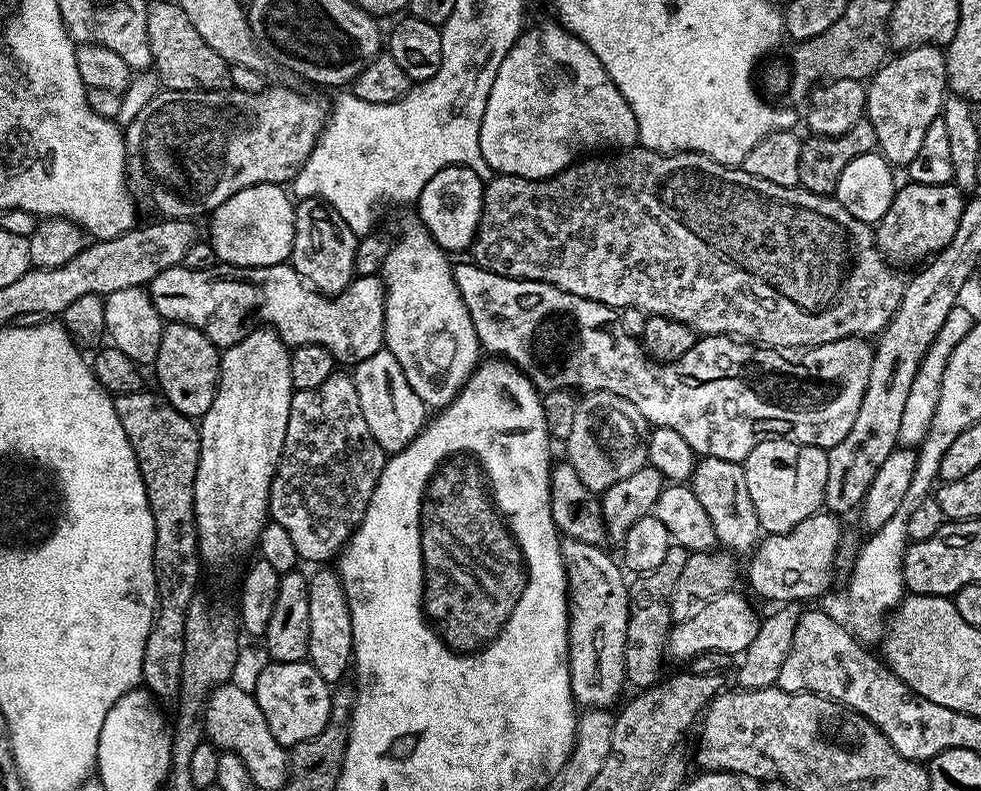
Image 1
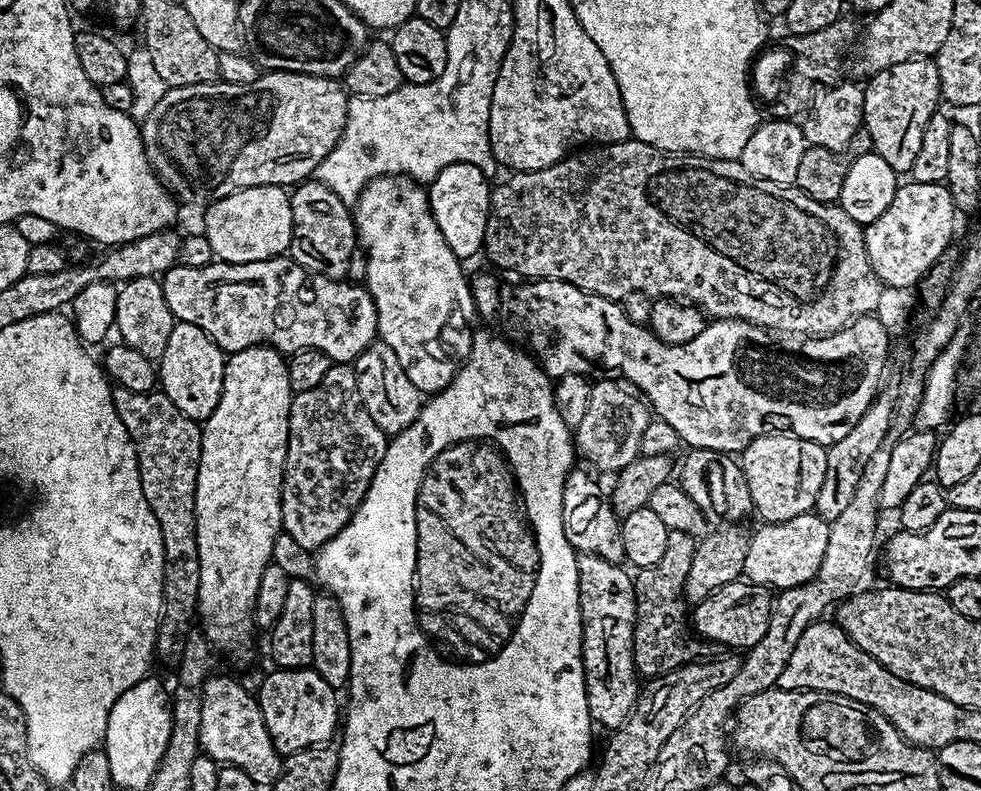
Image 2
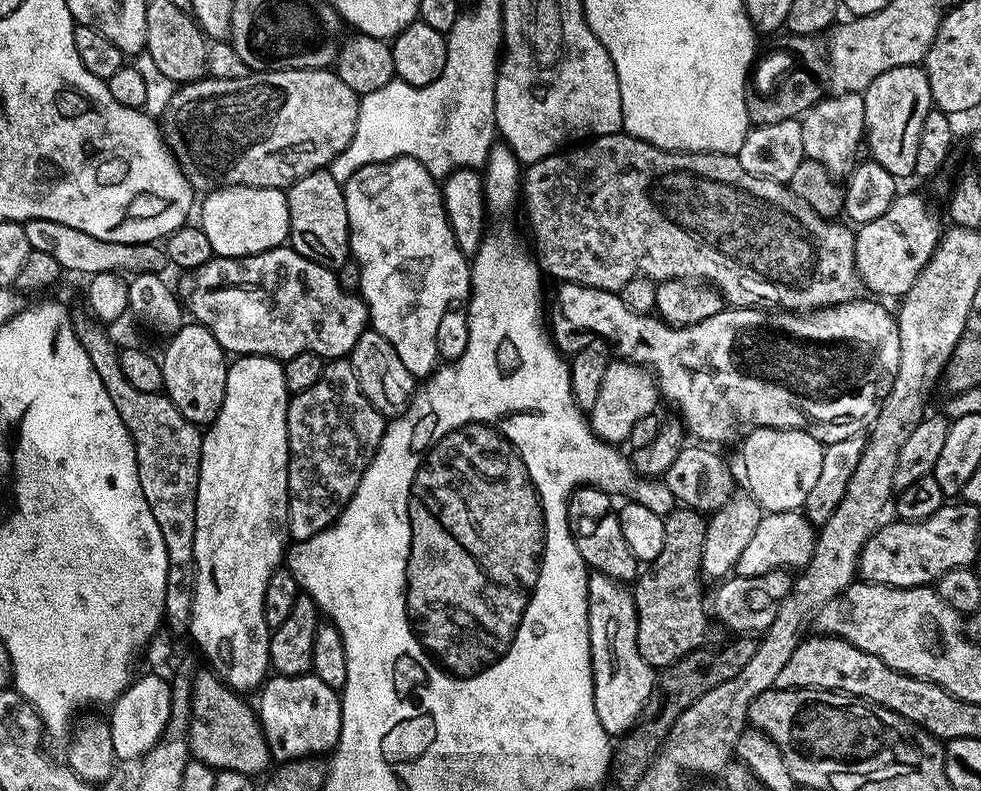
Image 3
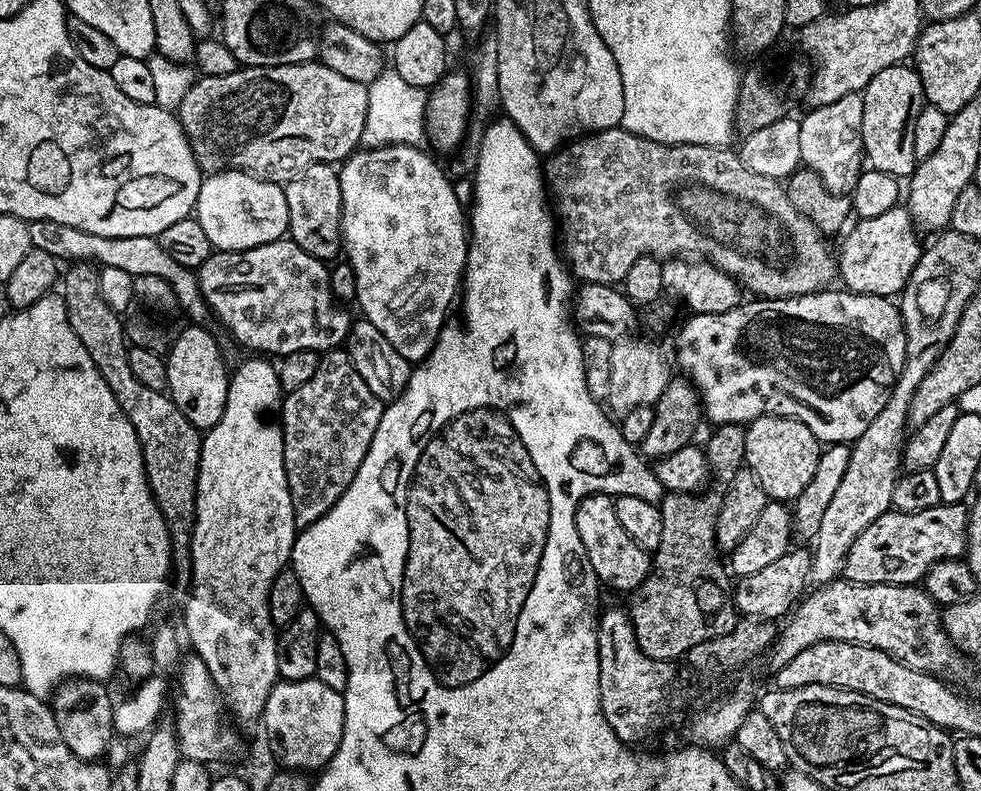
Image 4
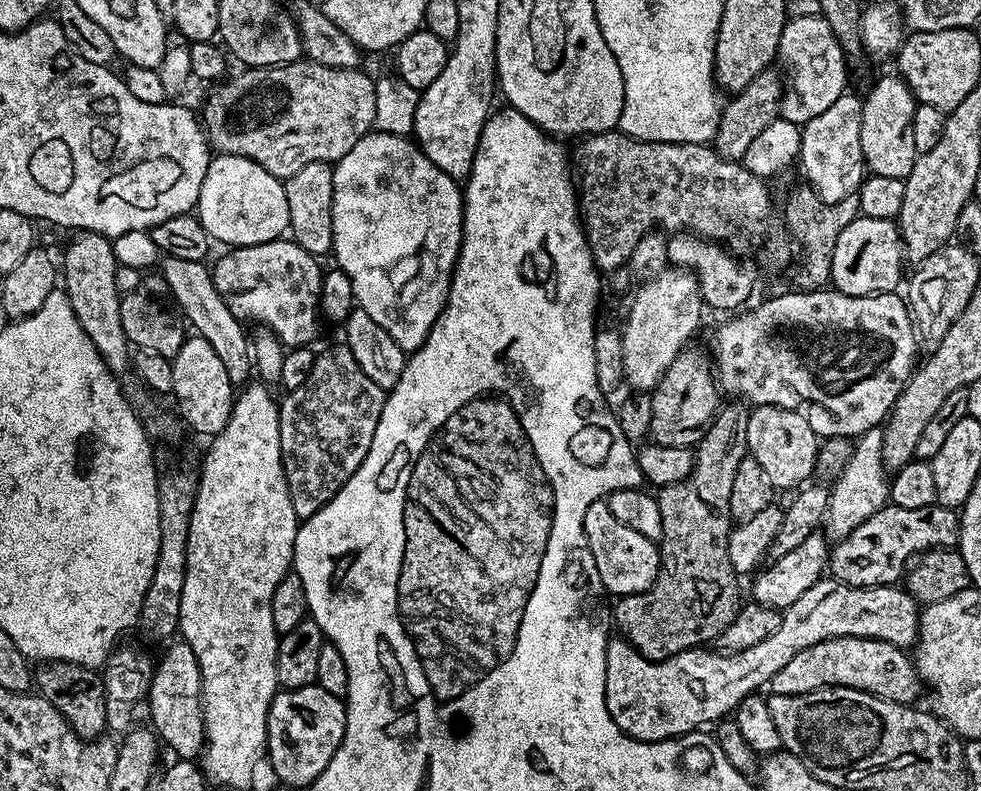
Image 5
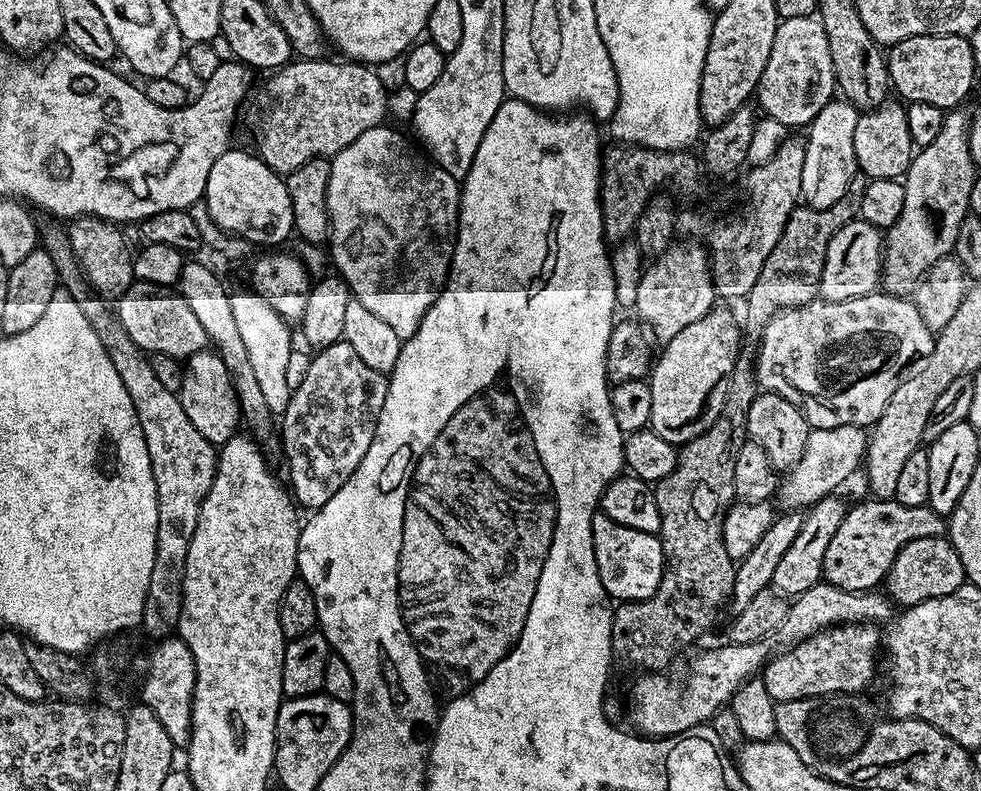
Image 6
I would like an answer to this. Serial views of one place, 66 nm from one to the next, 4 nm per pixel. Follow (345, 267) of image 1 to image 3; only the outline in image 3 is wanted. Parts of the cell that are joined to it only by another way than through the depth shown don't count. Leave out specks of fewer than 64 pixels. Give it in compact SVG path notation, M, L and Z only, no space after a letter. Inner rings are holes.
M331 171L311 172L288 185L288 209L290 226L288 240L291 247L303 258L316 262L319 266L337 270L350 260L348 250L348 219L346 218L346 198L341 181L332 177Z

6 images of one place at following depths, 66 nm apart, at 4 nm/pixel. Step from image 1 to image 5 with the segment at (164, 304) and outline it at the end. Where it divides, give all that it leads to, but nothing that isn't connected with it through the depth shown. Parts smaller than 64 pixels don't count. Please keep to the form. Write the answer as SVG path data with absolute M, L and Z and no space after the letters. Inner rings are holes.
M290 238L225 252L216 265L211 265L210 271L218 294L222 294L235 318L244 324L254 320L266 326L285 347L311 345L321 322L319 303L324 270L319 259Z

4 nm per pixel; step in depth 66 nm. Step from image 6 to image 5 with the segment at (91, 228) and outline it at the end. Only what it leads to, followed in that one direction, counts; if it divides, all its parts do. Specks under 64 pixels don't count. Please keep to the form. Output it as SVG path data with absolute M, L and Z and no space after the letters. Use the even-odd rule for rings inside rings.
M77 231L68 244L62 260L62 291L68 295L70 306L90 342L98 350L106 366L117 378L124 378L130 372L130 345L122 330L120 301L122 293L116 288L116 255L112 249L112 240L97 232Z

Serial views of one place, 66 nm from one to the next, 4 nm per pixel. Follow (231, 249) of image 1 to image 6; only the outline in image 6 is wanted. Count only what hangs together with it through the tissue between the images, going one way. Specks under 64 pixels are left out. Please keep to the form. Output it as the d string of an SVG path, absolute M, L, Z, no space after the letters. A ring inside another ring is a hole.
M232 146L215 160L205 184L205 206L212 222L228 236L246 239L253 246L280 244L294 232L294 206L290 206L288 181L259 155L249 152L239 152Z

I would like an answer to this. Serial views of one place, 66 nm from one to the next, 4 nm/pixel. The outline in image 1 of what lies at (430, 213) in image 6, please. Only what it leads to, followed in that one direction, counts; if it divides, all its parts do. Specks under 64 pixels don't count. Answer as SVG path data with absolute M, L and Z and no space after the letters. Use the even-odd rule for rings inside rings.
M411 214L401 222L400 237L395 237L382 267L385 294L383 347L394 354L394 358L398 358L398 366L402 366L406 382L410 382L410 390L414 390L414 394L418 394L418 398L422 398L425 406L432 410L448 405L460 393L460 389L472 377L472 371L482 360L480 339L476 337L472 320L454 282L453 261L448 260L451 260L449 253L436 244L420 218Z

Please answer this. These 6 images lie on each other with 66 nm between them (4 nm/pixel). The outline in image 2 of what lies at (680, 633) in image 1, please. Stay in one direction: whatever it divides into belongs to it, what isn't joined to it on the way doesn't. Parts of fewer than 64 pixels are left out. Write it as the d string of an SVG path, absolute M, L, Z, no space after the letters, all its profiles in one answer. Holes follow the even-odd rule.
M741 578L714 590L690 612L690 624L704 640L713 640L716 644L725 644L728 650L747 650L762 642L762 634L766 634L766 626L770 622L770 614L774 596L767 588Z

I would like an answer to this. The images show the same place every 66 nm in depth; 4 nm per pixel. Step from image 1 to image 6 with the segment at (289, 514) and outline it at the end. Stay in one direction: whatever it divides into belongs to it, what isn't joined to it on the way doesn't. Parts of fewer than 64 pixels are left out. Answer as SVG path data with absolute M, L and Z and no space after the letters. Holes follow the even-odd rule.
M343 339L319 349L311 359L306 378L294 388L282 417L287 483L295 503L307 510L330 502L354 474L376 436L376 423L388 393L388 376L370 370L354 346Z

